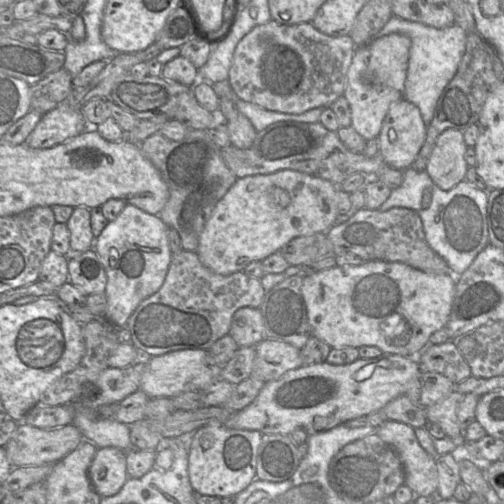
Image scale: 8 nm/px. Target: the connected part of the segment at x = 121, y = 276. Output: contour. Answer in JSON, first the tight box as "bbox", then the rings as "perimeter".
{"bbox":[93,204,172,328],"perimeter":[[[126,204],[97,238],[93,236],[93,249],[107,275],[104,317],[117,328],[125,327],[138,305],[162,287],[172,259],[168,231],[169,227],[158,215]]]}

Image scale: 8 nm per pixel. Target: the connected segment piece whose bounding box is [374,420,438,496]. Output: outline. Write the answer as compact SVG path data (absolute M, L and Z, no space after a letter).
M387 420L374 432L398 453L405 469L405 484L416 496L436 495L436 459L422 448L415 429L402 422Z

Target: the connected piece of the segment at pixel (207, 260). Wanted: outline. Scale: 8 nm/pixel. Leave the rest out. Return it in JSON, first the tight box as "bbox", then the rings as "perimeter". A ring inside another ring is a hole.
{"bbox":[196,170,338,275],"perimeter":[[[295,170],[238,178],[213,209],[199,237],[196,253],[201,263],[220,275],[243,271],[254,261],[263,261],[279,252],[292,239],[325,232],[334,226],[338,216],[338,190],[328,180]]]}

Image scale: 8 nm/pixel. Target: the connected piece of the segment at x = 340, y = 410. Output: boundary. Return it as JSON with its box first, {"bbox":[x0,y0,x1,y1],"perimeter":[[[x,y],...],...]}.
{"bbox":[225,354,422,435],"perimeter":[[[384,354],[379,358],[358,358],[346,365],[333,365],[322,362],[302,365],[289,370],[276,380],[266,382],[255,400],[242,410],[231,415],[225,425],[233,429],[256,430],[263,435],[290,435],[298,428],[304,429],[309,435],[325,432],[338,425],[382,409],[393,399],[405,395],[410,384],[422,372],[417,357]]]}

